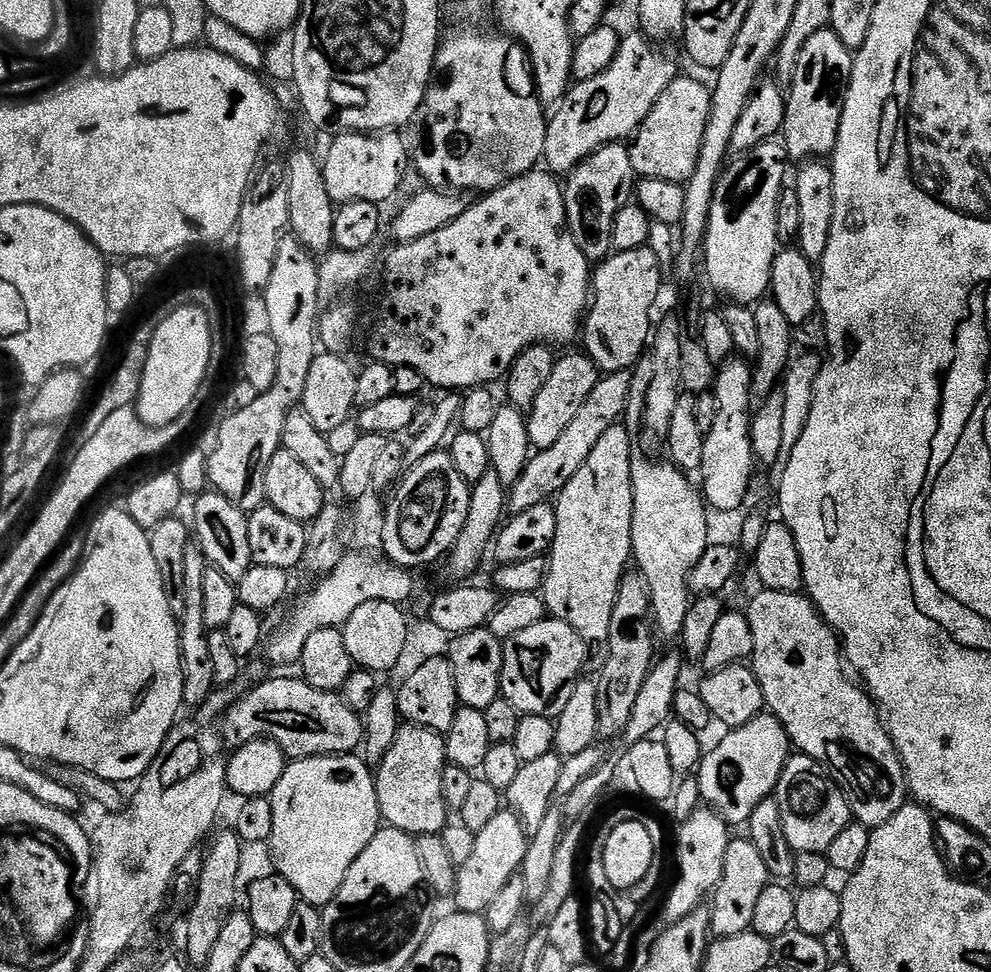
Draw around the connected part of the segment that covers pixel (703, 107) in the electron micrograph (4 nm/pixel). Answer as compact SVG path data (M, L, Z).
M684 74L677 75L676 80L662 90L650 114L646 114L642 126L628 144L630 162L637 177L666 178L666 182L687 184L690 174L694 174L694 166L698 166L698 150L702 150L711 105L712 93L707 83L691 80Z

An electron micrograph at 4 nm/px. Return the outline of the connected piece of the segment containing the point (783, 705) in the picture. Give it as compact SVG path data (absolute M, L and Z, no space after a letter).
M800 592L760 593L749 602L746 615L750 630L754 630L754 650L750 667L761 684L764 703L771 715L777 716L788 732L788 739L801 753L814 758L828 769L828 775L844 792L857 824L865 824L871 830L890 822L894 814L906 802L909 795L908 779L904 776L904 764L877 705L871 695L859 683L848 680L844 673L846 660L842 655L842 641L834 629L807 595Z

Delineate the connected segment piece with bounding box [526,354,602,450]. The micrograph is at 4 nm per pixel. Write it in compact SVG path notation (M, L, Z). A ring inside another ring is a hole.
M587 354L579 355L561 355L557 359L554 370L550 373L550 379L546 381L546 386L542 386L538 398L534 398L534 406L527 409L528 433L533 449L549 448L554 446L554 442L558 442L566 426L570 426L578 410L582 410L586 398L590 398L590 390L594 390L594 386L600 381L602 373L596 363Z

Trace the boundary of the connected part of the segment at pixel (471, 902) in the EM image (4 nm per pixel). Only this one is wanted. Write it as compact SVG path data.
M502 810L494 814L494 819L476 833L474 851L467 862L459 865L456 874L455 907L462 912L487 913L490 902L502 894L506 882L519 873L526 858L529 833L524 831L524 824L511 810Z

